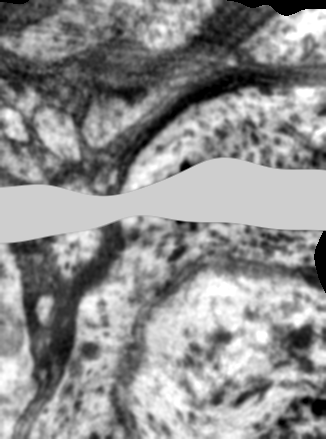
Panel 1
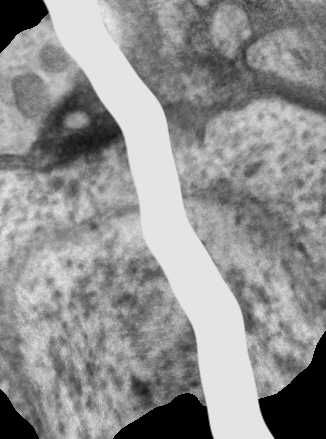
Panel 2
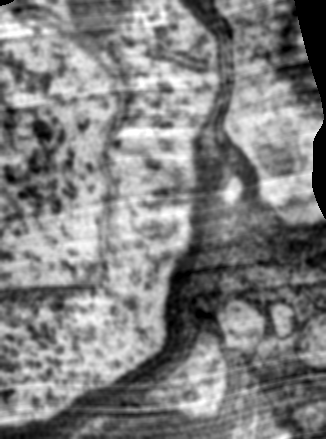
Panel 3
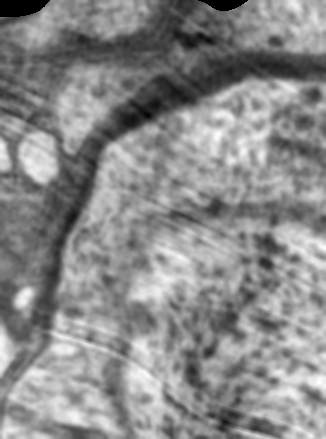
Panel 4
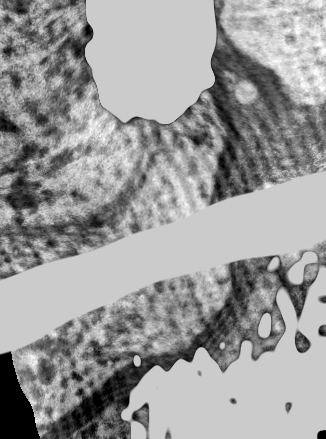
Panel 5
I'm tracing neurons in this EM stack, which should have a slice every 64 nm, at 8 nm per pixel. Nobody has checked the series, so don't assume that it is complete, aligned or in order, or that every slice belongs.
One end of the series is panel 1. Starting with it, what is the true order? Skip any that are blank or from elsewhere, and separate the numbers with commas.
1, 2, 3, 4, 5

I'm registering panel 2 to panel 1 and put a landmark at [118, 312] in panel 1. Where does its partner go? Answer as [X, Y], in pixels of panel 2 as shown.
[120, 193]

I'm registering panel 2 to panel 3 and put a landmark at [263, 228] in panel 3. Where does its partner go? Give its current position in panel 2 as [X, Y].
[129, 51]

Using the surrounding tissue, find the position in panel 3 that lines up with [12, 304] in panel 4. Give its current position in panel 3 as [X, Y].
[245, 179]

